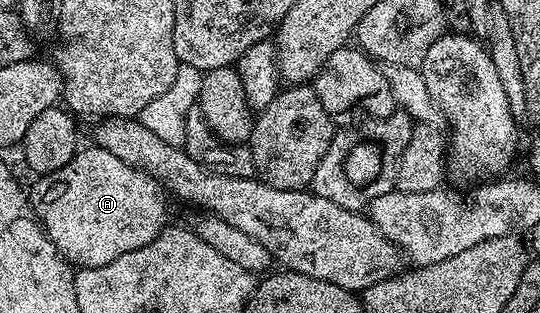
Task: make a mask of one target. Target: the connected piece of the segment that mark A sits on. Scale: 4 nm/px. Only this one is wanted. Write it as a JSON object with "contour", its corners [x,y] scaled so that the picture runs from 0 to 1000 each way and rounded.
{"contour":[[[174,460],[163,466],[163,479],[141,479],[135,511],[128,511],[120,537],[67,565],[65,597],[54,607],[72,719],[91,767],[98,767],[117,827],[139,856],[180,856],[187,843],[202,843],[202,831],[217,831],[217,818],[231,818],[231,805],[269,792],[269,780],[283,770],[311,719],[309,645],[302,636],[306,610],[289,569],[231,524],[231,511],[217,511],[217,498],[209,498],[209,486],[194,486],[194,473]]]}

